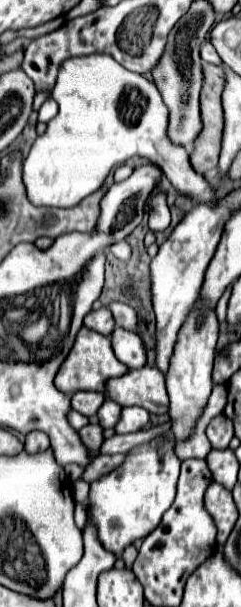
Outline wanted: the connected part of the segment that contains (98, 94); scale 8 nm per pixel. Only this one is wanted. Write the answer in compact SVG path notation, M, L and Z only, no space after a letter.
M104 54L68 58L58 70L52 98L58 102L58 114L48 122L46 132L36 138L30 154L24 160L24 184L28 190L28 200L34 206L72 208L80 204L86 196L94 194L104 184L114 166L120 166L134 156L158 164L180 194L186 194L210 206L212 202L216 202L210 184L204 180L202 174L192 170L188 150L184 146L174 146L174 142L168 138L168 108L164 106L156 84L146 80L142 74L126 70L112 56Z

